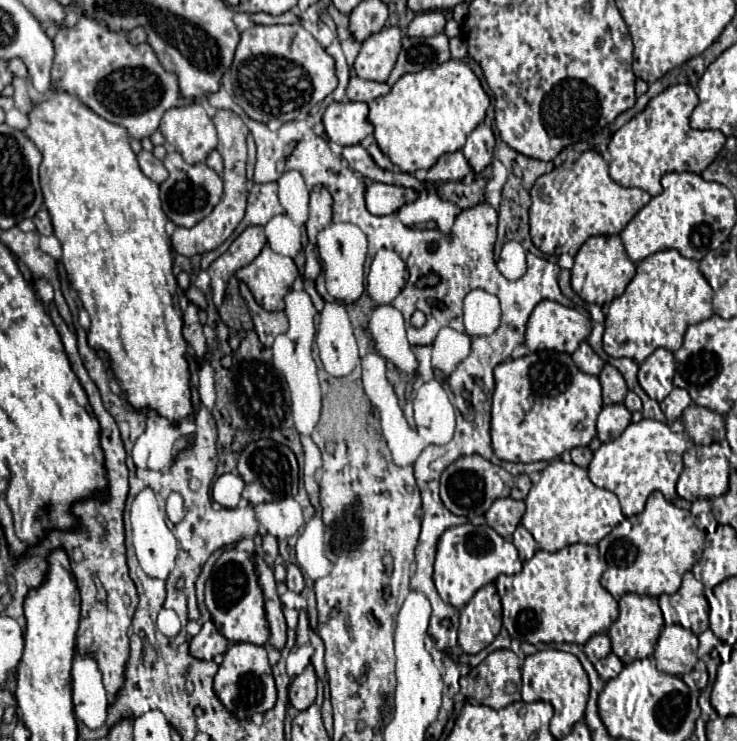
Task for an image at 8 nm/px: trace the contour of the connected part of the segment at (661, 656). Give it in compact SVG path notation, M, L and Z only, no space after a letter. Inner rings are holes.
M666 626L660 632L654 658L660 672L684 676L698 662L697 650L699 641L697 635L682 626Z

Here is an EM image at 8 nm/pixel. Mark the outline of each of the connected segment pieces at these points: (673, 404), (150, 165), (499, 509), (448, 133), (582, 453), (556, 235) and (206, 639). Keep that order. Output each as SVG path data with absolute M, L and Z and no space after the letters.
M674 388L662 402L662 412L666 414L666 420L668 422L678 420L690 402L692 402L690 394L684 388Z
M142 150L140 154L138 154L138 162L140 162L140 168L142 168L142 172L152 180L152 182L156 182L156 184L162 184L166 178L168 178L168 170L164 168L164 164L162 164L162 160L158 160L152 152L146 152L146 150Z
M500 498L486 512L486 524L490 528L494 528L502 538L510 540L516 526L520 524L520 518L522 518L524 510L526 510L526 506L524 506L522 500Z
M448 60L436 68L404 74L388 94L368 106L380 150L402 172L414 174L420 168L432 168L442 154L460 150L468 134L484 120L490 98L466 62Z
M574 448L574 450L572 450L572 462L574 462L576 466L588 468L590 460L592 460L592 450L590 450L590 448Z
M594 150L580 154L580 158L576 162L564 162L562 166L554 168L550 174L540 176L530 190L530 196L532 196L530 234L532 234L534 246L544 254L568 252L570 256L574 256L590 236L620 234L624 230L624 226L638 214L638 210L644 208L652 198L648 192L644 192L640 188L624 188L624 186L616 184L608 176L608 162L602 158L602 154L598 154Z
M208 620L202 626L200 634L190 640L190 654L200 660L212 660L218 654L224 654L226 648L228 648L228 640L218 632L212 620Z

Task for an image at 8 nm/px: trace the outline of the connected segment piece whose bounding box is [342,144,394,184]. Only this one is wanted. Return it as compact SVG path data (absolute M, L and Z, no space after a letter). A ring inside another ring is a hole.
M346 146L342 150L342 156L348 160L350 168L360 172L362 176L374 180L374 182L384 182L384 184L394 184L394 174L388 170L382 170L380 166L376 166L376 162L372 162L372 156L360 146Z

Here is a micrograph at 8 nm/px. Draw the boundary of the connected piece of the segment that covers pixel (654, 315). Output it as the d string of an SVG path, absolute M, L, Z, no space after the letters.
M662 250L654 256L644 258L638 268L636 276L628 284L622 296L614 298L608 314L606 314L606 330L604 330L604 350L608 356L614 358L630 358L638 364L644 362L656 348L668 348L676 352L682 346L684 332L690 324L698 324L702 320L708 320L712 316L712 288L702 276L698 262L684 258L676 250Z

